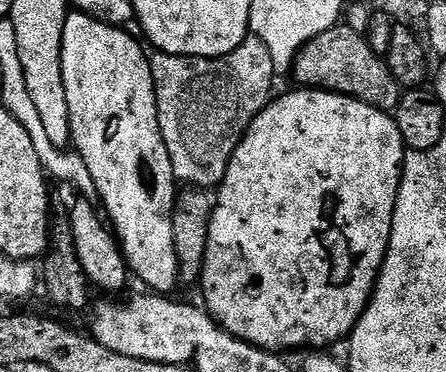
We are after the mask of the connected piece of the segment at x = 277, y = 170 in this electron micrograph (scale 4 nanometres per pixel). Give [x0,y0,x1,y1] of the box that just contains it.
[199,88,407,354]

